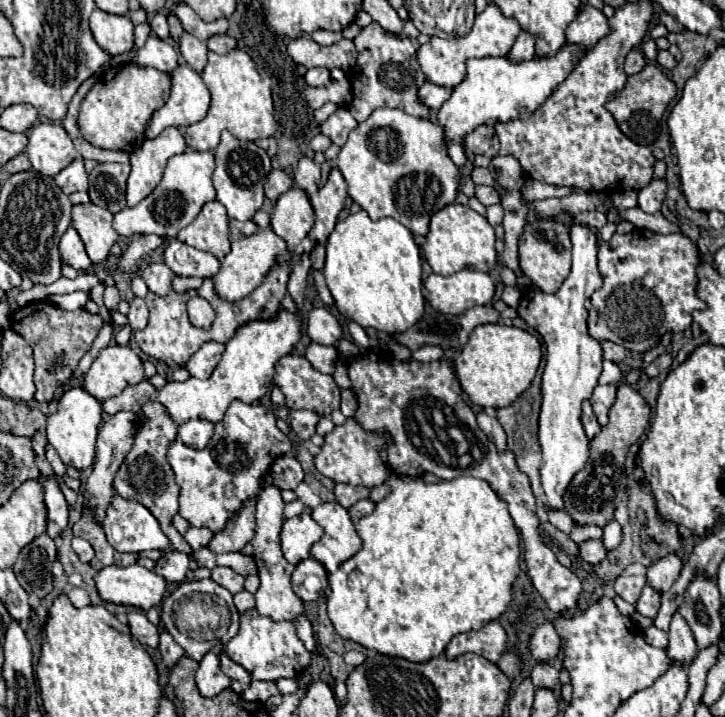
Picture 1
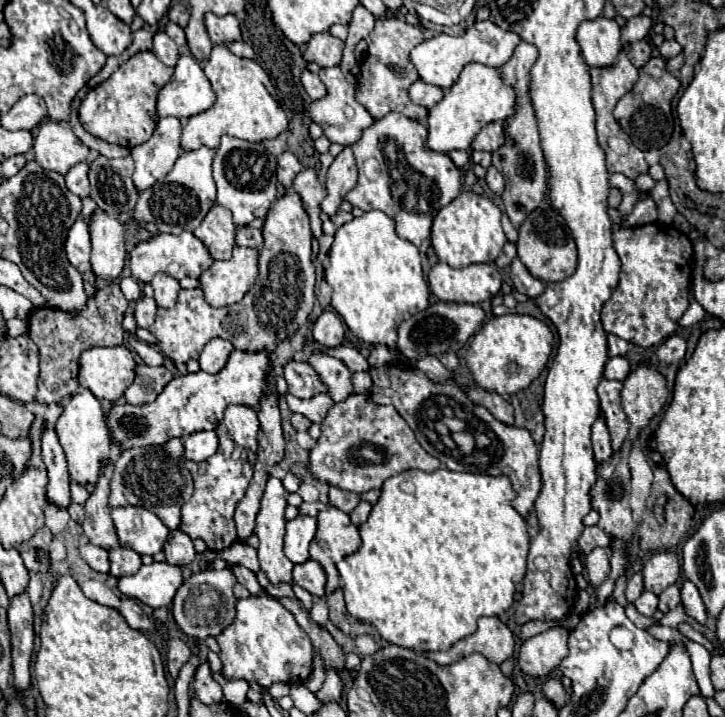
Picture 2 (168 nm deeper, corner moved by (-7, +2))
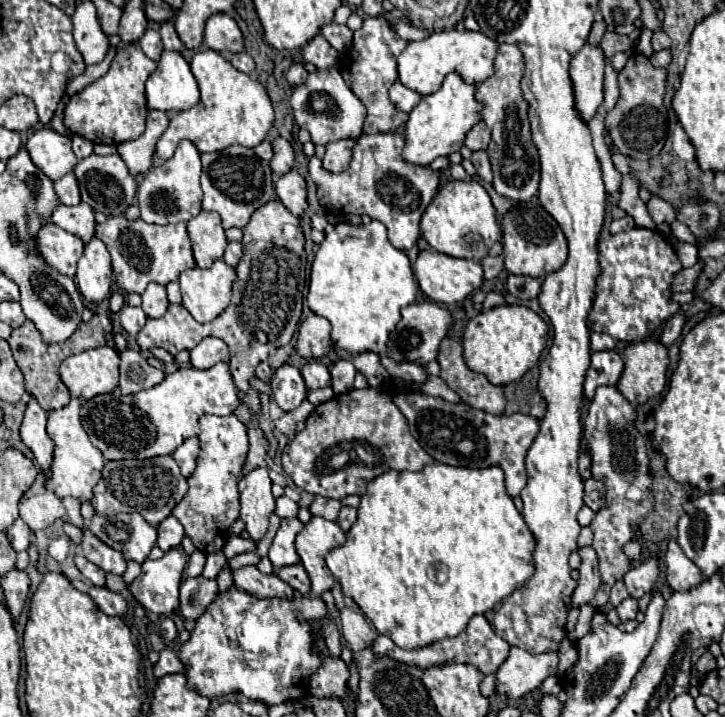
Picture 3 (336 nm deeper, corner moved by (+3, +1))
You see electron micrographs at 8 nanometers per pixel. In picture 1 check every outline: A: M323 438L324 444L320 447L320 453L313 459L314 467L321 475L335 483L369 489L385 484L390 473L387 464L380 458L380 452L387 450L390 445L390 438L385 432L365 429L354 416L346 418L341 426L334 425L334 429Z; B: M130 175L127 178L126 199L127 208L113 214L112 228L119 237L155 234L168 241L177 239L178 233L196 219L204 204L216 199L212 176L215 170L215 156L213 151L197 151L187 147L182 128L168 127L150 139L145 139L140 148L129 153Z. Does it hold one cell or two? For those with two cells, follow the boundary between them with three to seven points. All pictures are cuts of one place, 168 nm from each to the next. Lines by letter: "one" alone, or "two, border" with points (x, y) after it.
A: one
B: two, border (187, 148), (172, 155), (167, 160), (161, 179), (152, 190), (138, 203), (127, 207)

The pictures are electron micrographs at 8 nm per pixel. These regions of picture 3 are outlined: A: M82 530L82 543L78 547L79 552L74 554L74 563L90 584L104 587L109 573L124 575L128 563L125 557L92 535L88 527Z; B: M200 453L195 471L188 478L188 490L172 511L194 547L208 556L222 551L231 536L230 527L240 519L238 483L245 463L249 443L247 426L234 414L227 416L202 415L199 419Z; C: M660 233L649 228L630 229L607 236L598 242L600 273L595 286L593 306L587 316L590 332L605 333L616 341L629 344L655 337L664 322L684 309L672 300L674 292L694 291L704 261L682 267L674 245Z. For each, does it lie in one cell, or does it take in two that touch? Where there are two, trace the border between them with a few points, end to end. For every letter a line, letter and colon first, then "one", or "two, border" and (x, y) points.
A: two, border (78, 552), (93, 563), (108, 573)
B: one
C: two, border (684, 268), (673, 277), (670, 283), (673, 292)

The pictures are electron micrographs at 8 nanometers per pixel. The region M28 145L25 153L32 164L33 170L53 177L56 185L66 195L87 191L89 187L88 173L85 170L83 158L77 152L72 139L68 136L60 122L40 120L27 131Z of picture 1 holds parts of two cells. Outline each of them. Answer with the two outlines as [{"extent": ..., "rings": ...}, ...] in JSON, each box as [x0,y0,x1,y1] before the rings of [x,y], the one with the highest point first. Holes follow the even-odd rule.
[{"extent":[26,119,80,176],"rings":[[[41,119],[29,128],[27,138],[26,156],[33,170],[44,176],[56,176],[80,156],[60,122]]]},{"extent":[53,156,89,195],"rings":[[[81,156],[75,158],[69,166],[53,176],[53,180],[66,195],[87,191],[89,180],[83,158]]]}]

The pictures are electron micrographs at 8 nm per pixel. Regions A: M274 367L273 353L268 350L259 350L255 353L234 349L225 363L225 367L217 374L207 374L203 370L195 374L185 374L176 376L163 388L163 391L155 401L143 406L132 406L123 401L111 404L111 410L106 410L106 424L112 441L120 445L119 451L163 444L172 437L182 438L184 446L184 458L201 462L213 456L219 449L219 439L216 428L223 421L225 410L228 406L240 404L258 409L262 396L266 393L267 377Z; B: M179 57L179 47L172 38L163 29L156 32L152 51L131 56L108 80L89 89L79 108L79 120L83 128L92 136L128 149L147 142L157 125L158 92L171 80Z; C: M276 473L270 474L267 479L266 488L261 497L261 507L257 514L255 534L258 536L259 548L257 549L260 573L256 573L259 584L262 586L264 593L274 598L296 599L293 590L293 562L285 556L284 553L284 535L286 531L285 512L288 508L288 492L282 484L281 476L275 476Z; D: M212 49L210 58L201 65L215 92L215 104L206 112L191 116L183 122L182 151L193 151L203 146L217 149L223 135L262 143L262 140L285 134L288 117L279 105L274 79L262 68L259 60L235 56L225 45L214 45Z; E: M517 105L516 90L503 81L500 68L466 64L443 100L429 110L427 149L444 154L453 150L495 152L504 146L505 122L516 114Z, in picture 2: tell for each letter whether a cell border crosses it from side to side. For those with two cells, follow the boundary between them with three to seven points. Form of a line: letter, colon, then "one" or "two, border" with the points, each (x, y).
A: two, border (215, 430), (202, 429), (181, 437)
B: two, border (152, 50), (156, 57), (173, 67)
C: two, border (260, 573), (271, 583), (278, 584), (284, 582), (291, 587)
D: one
E: two, border (504, 122), (497, 120), (487, 123), (474, 136), (470, 144), (471, 150)

